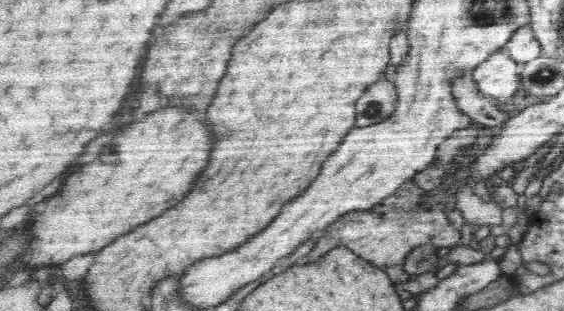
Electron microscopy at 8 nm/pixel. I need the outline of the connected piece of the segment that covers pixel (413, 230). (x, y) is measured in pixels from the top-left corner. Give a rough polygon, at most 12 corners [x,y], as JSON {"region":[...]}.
{"region":[[406,180],[370,209],[324,228],[307,261],[345,245],[407,282],[417,246],[459,245],[441,204]]}

